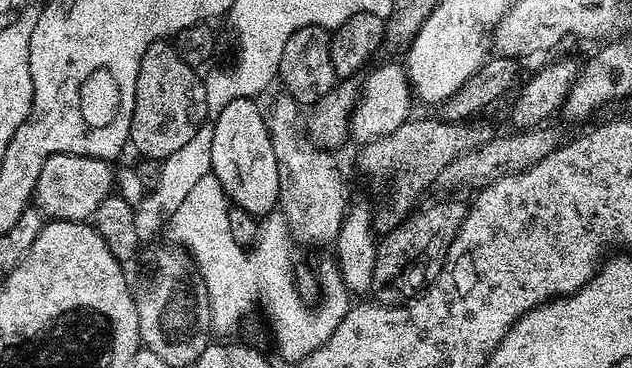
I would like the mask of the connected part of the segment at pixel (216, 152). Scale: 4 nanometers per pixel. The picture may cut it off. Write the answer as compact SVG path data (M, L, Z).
M252 98L232 100L224 112L213 119L212 176L220 180L222 193L233 205L255 216L265 216L278 205L280 172L276 152L272 148L267 115Z

